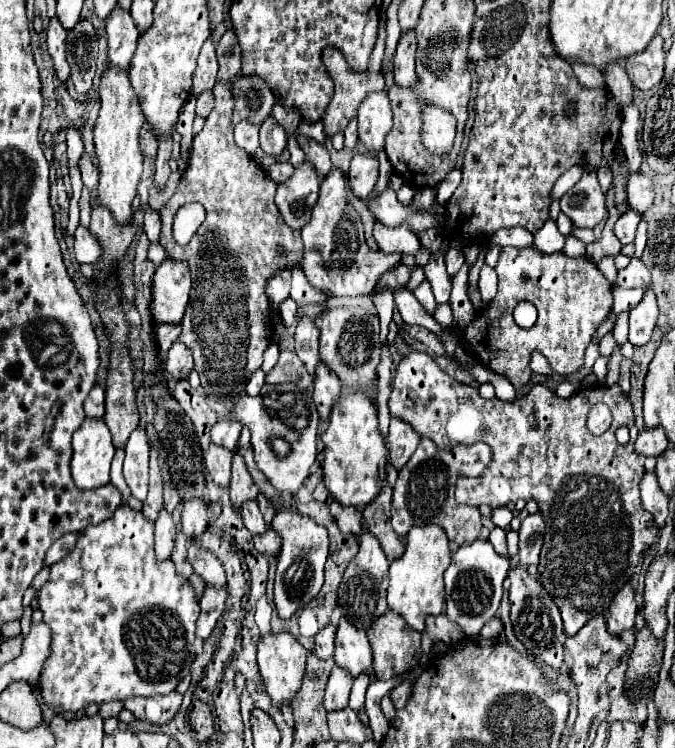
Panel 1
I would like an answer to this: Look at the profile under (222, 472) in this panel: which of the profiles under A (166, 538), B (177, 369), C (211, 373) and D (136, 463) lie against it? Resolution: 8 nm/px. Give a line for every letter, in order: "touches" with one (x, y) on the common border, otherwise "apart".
A: apart
B: apart
C: apart
D: apart

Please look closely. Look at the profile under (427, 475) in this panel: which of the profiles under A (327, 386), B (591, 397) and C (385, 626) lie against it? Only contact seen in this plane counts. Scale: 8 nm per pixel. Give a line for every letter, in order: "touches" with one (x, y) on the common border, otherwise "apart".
A: apart
B: touches (463, 475)
C: apart

